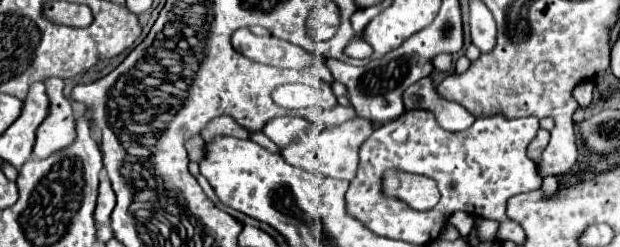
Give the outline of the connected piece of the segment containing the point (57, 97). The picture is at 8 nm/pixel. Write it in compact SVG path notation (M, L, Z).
M49 78L45 86L49 92L51 108L49 116L37 130L37 142L33 150L37 158L47 158L49 154L55 154L55 150L63 150L75 138L75 112L71 102L63 96L63 80Z

